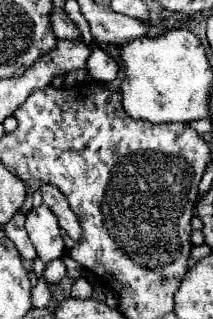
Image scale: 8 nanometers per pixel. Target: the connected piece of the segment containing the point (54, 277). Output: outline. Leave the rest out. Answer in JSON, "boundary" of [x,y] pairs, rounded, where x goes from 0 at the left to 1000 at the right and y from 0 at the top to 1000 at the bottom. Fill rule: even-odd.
{"boundary":[[[291,809],[235,821],[235,828],[207,840],[207,871],[216,871],[235,890],[272,890],[300,865],[310,865],[310,828],[300,828]]]}

